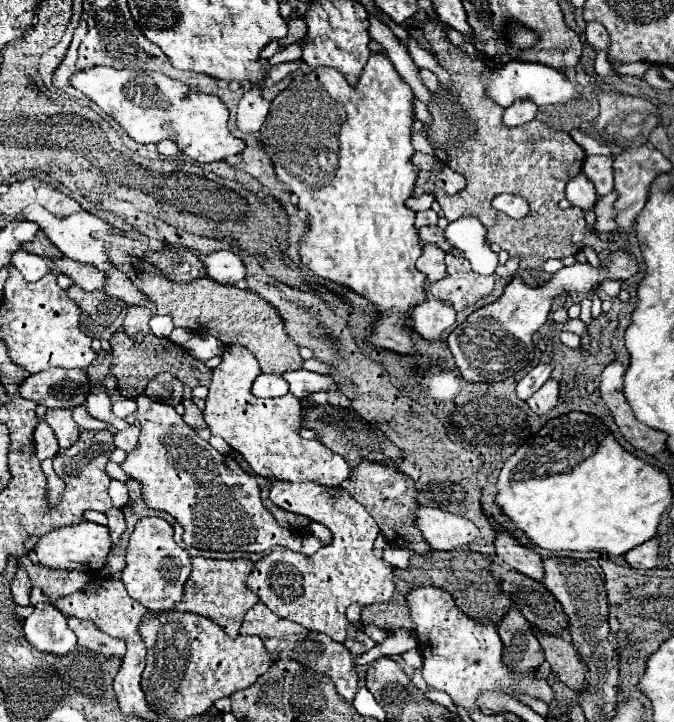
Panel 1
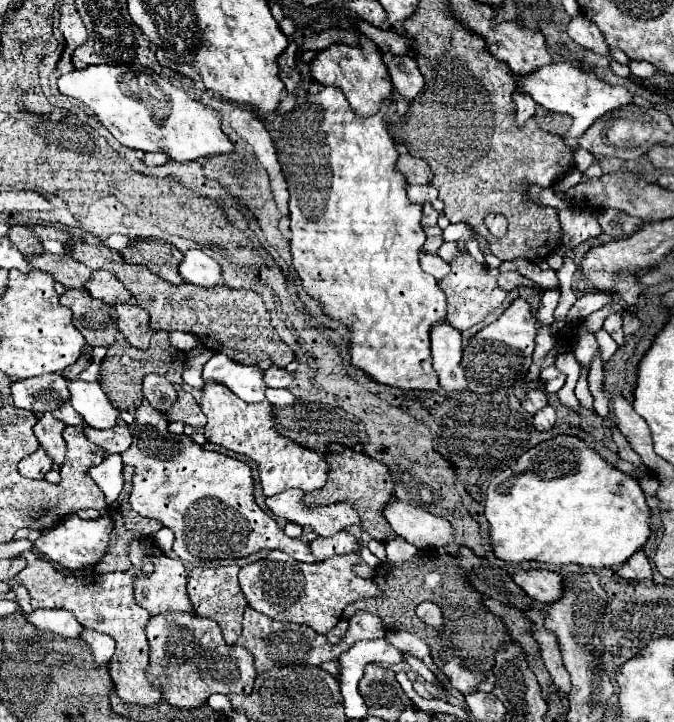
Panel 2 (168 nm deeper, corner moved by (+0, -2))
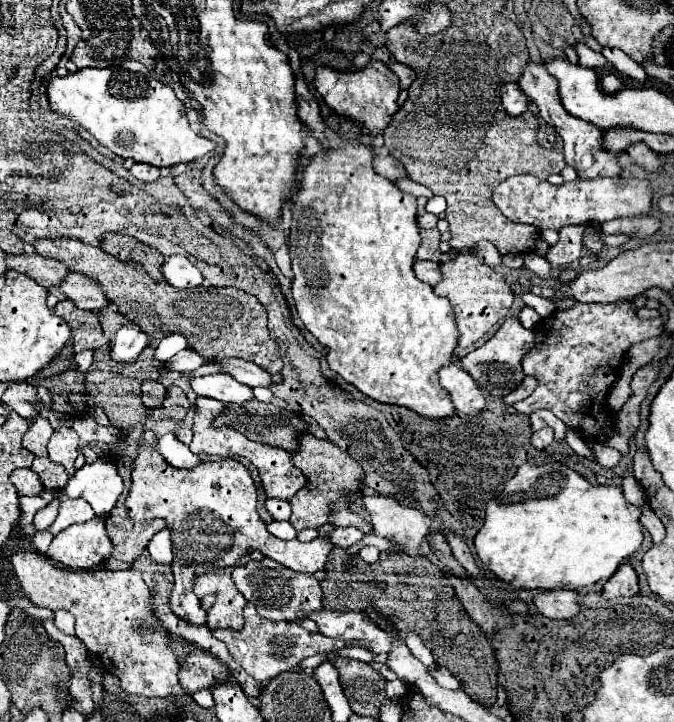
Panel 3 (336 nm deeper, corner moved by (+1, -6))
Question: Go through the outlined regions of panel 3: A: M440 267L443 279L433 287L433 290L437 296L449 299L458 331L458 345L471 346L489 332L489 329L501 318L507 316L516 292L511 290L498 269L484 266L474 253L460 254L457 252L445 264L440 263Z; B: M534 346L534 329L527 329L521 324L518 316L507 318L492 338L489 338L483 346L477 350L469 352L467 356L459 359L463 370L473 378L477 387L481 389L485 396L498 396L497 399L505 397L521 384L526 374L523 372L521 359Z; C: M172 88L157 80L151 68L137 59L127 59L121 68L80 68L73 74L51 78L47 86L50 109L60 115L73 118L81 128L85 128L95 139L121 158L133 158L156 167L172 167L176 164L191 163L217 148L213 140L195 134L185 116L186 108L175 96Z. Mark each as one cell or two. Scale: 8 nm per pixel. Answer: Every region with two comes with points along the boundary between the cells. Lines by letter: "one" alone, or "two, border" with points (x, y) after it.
A: one
B: one
C: one

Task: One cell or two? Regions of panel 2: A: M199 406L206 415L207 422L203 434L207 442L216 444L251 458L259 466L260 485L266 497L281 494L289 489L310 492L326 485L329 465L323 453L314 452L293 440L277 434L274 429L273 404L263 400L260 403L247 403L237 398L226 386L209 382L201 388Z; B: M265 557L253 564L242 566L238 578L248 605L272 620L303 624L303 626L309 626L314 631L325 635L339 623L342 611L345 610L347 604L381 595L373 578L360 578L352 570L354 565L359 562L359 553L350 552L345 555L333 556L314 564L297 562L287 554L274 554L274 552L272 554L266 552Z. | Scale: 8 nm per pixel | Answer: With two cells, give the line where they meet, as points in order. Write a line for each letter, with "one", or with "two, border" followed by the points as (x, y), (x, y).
A: one
B: one

